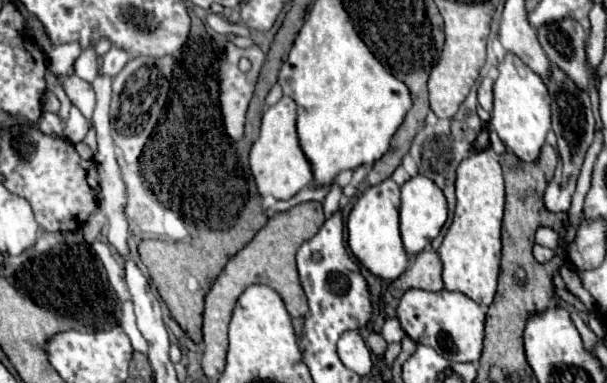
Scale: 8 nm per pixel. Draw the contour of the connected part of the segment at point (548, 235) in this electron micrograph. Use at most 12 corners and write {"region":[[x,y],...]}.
{"region":[[537,228],[535,242],[551,250],[557,248],[553,228]]}

